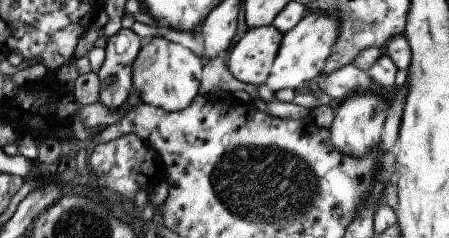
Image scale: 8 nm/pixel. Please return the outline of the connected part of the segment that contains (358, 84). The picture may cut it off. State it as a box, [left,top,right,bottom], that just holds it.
[317,63,372,103]

